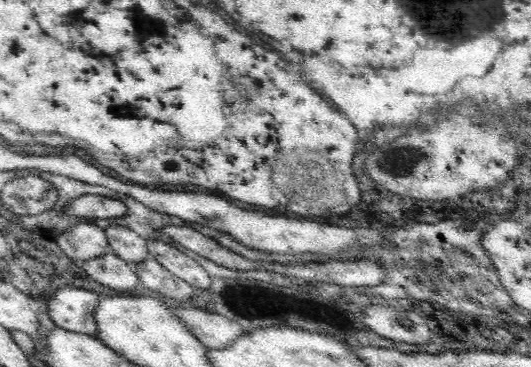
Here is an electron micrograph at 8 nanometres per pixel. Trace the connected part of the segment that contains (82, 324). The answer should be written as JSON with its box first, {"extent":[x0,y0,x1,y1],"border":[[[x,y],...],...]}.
{"extent":[47,289,100,336],"border":[[[58,289],[48,301],[47,314],[55,326],[68,332],[95,336],[97,333],[94,313],[100,297],[91,289]]]}

